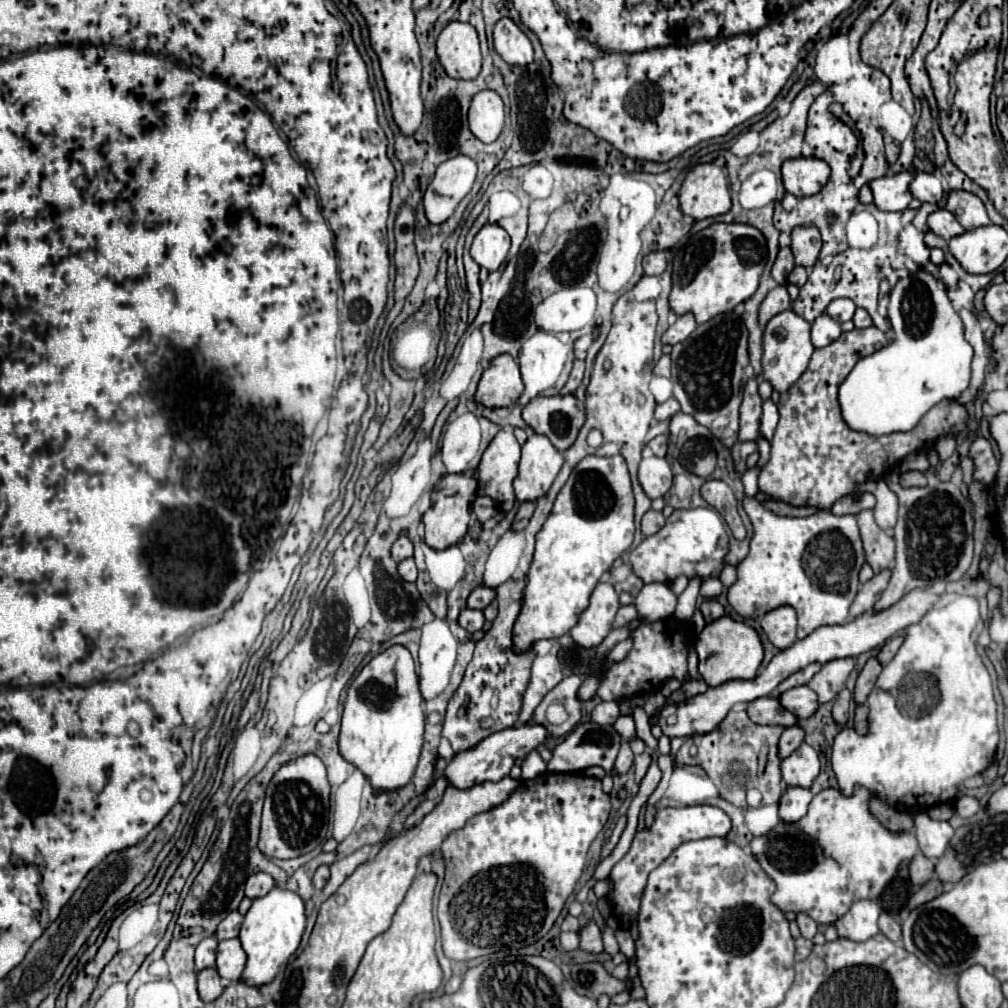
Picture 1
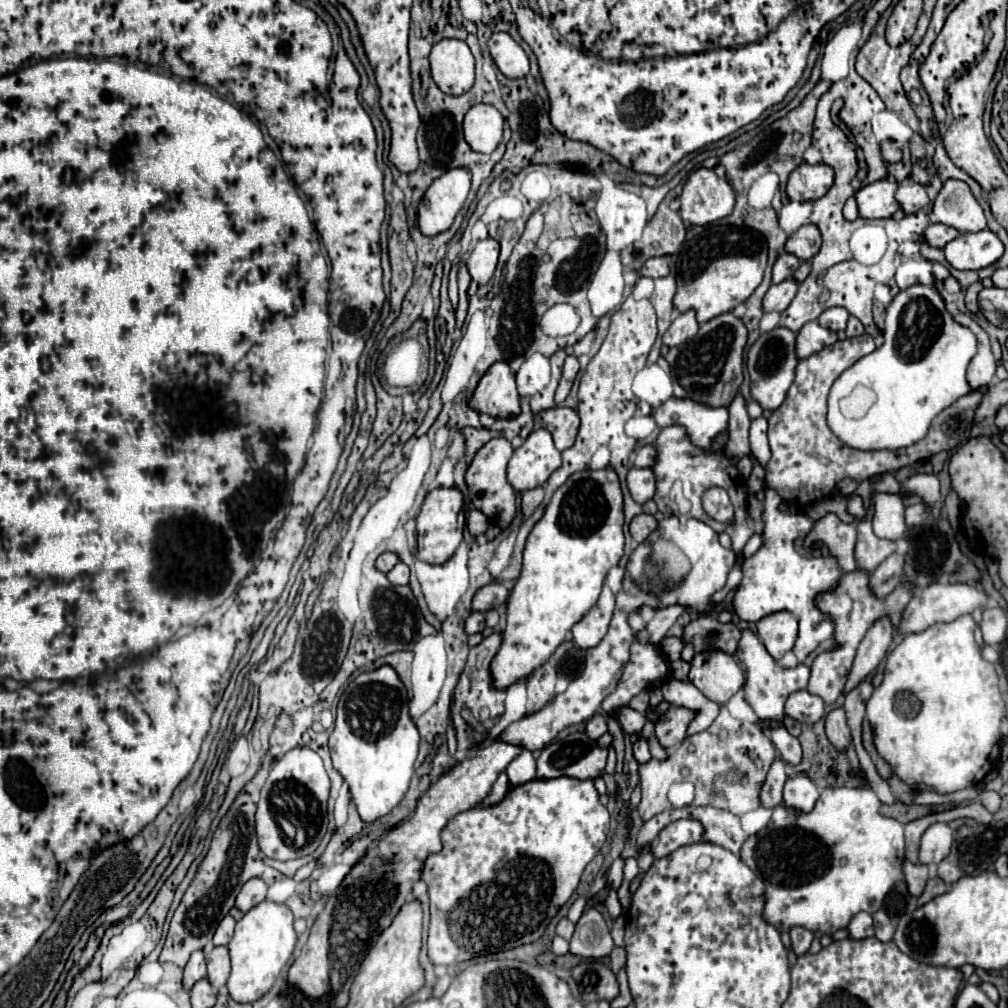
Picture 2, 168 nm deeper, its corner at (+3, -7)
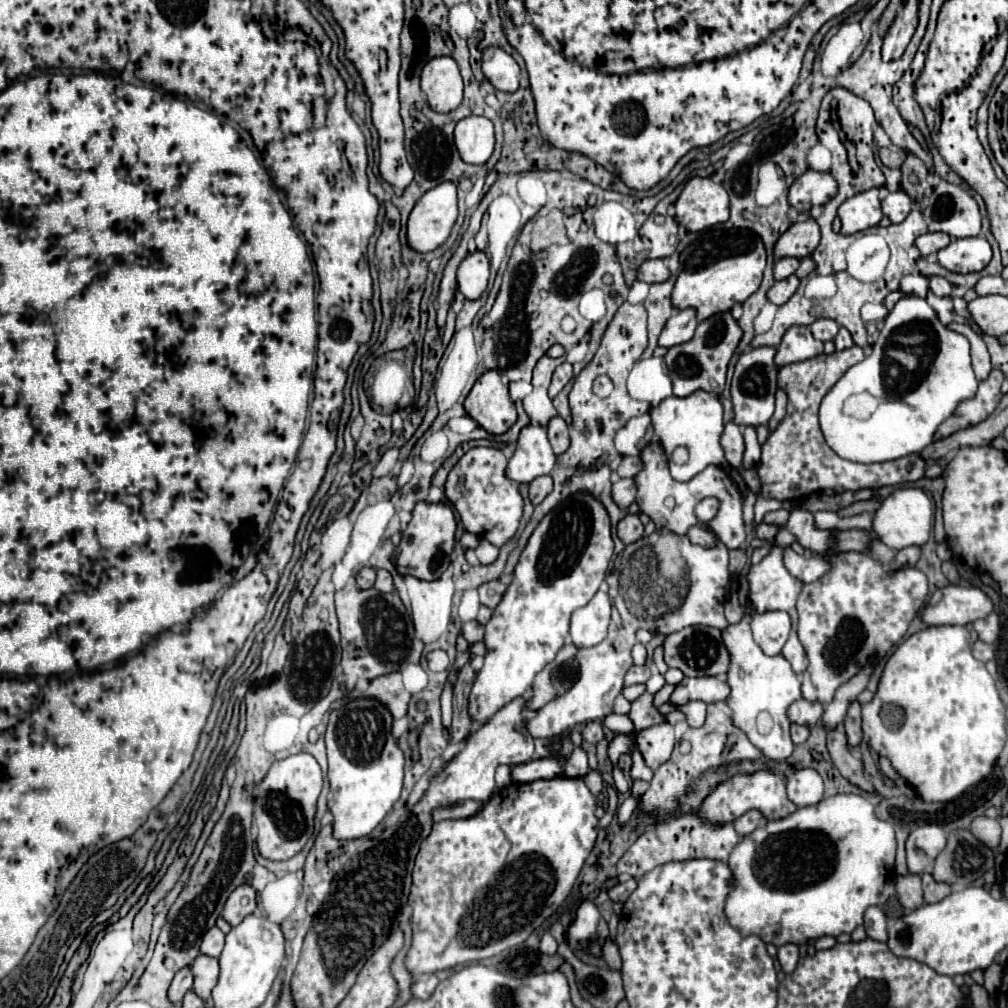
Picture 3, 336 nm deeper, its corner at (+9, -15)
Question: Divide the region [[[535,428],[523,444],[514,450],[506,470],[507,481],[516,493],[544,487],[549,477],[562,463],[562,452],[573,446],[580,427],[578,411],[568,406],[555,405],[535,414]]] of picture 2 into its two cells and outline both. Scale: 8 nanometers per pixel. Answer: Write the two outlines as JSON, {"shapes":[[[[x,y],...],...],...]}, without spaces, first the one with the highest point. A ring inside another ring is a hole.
{"shapes":[[[[562,404],[536,413],[535,424],[548,430],[553,437],[555,448],[563,452],[576,441],[580,419],[577,410]]],[[[537,425],[523,444],[514,450],[507,465],[507,481],[516,493],[544,487],[561,463],[562,452],[555,448],[551,433]]]]}

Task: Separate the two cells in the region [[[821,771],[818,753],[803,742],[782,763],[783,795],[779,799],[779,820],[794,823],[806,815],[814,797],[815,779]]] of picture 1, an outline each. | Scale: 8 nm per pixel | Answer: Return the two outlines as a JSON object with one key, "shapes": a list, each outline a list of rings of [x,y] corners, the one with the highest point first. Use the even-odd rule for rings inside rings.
{"shapes":[[[[803,742],[782,763],[782,785],[812,788],[820,771],[818,753],[808,743]]],[[[784,787],[783,795],[779,799],[779,820],[786,823],[794,823],[806,815],[814,789],[802,787]]]]}

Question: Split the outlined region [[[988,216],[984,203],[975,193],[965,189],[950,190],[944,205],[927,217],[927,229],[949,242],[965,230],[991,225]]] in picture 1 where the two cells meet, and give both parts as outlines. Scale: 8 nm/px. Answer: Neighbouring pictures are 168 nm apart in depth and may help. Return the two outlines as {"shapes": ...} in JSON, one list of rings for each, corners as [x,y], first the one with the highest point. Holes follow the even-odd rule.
{"shapes":[[[[965,189],[950,190],[950,193],[945,196],[942,207],[954,214],[958,223],[965,230],[991,225],[984,203],[971,191]]],[[[942,206],[927,217],[927,229],[932,231],[932,235],[940,236],[946,242],[949,242],[952,237],[962,235],[965,231],[958,223],[957,217]]]]}

